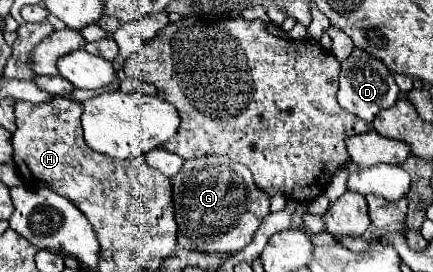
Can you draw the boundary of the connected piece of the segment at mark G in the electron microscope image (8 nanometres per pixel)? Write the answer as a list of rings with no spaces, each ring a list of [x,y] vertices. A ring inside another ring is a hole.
[[[204,156],[198,160],[184,160],[182,172],[172,180],[172,200],[178,220],[178,246],[200,252],[238,252],[250,244],[262,220],[270,214],[270,198],[256,188],[252,172],[240,162],[226,156]]]

